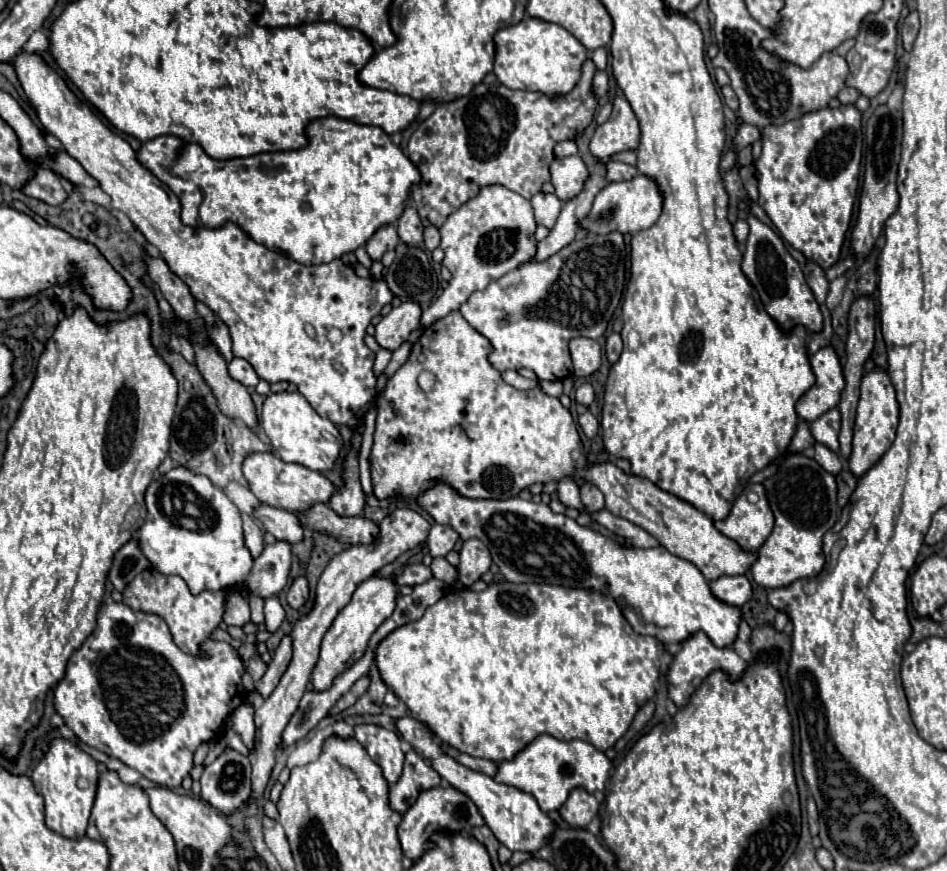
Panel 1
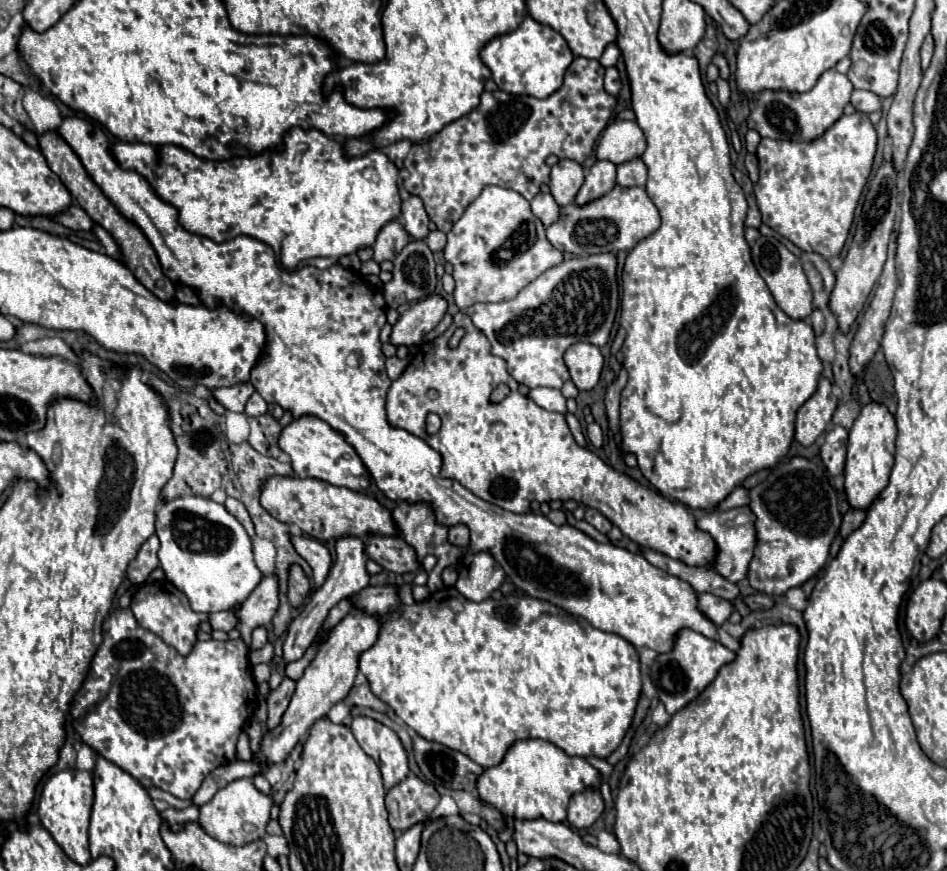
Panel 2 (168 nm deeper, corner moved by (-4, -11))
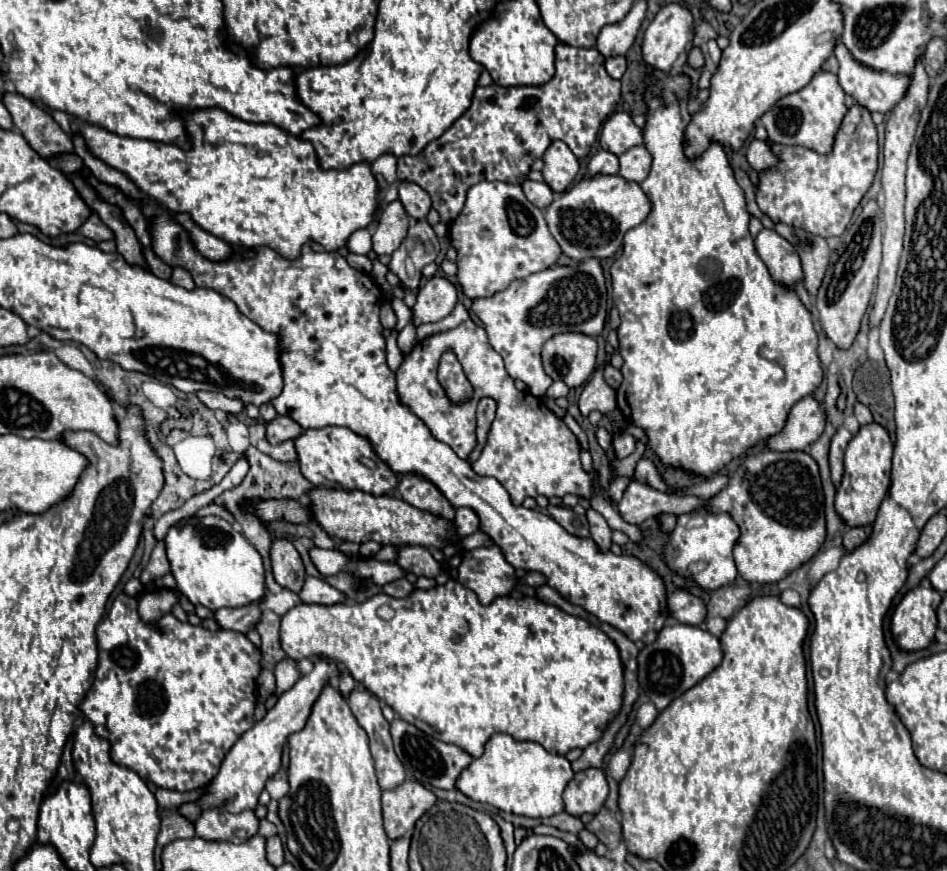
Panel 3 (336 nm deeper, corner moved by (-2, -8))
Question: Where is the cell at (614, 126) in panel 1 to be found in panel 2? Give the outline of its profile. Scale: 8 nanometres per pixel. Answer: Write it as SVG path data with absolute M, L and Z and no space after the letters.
M614 120L606 126L596 146L596 158L612 164L624 164L640 158L646 150L646 138L634 120Z

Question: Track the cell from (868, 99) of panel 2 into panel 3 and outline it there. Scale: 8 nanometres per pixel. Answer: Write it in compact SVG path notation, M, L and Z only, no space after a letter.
M842 41L836 43L834 47L834 55L840 63L840 69L838 69L838 81L840 81L840 87L852 95L856 99L856 103L860 103L862 107L866 107L868 111L880 111L880 113L890 113L898 101L904 99L908 87L910 87L910 75L906 73L900 73L900 75L892 75L892 73L886 73L886 71L876 71L872 67L866 67L864 63L858 63L850 51L842 45Z

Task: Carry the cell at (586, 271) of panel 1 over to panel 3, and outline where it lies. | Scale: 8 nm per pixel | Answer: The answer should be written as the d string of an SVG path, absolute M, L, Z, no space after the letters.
M588 259L572 267L554 265L524 279L516 279L506 291L494 297L474 299L472 311L484 323L494 351L504 357L504 365L510 377L524 381L530 393L542 399L542 395L546 395L546 389L552 385L552 379L542 371L542 343L552 335L566 331L578 331L596 337L604 327L606 283L600 261Z

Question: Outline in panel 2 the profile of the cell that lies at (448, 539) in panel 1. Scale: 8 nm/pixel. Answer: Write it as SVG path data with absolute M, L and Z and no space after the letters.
M452 526L448 530L448 542L454 546L468 546L470 542L470 534L466 526Z

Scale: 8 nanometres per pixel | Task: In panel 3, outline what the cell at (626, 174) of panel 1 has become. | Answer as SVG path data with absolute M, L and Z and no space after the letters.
M644 145L630 147L620 155L620 175L628 181L644 181L650 171L650 153Z

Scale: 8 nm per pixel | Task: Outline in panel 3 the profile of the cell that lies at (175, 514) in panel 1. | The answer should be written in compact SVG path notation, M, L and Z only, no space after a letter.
M208 515L176 525L166 535L166 551L172 565L178 591L182 591L194 605L208 609L220 607L246 607L256 603L266 593L266 577L260 553L220 517Z

